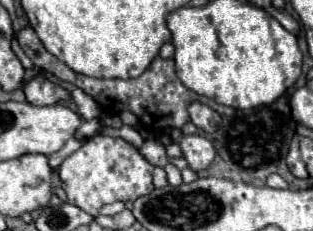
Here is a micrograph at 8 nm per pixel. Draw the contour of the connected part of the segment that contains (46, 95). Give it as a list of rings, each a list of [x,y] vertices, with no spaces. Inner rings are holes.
[[[43,75],[31,79],[27,85],[25,85],[25,95],[27,95],[27,101],[31,105],[55,105],[59,101],[65,101],[69,99],[69,91],[65,91],[63,87],[57,87],[53,83],[49,83]]]

